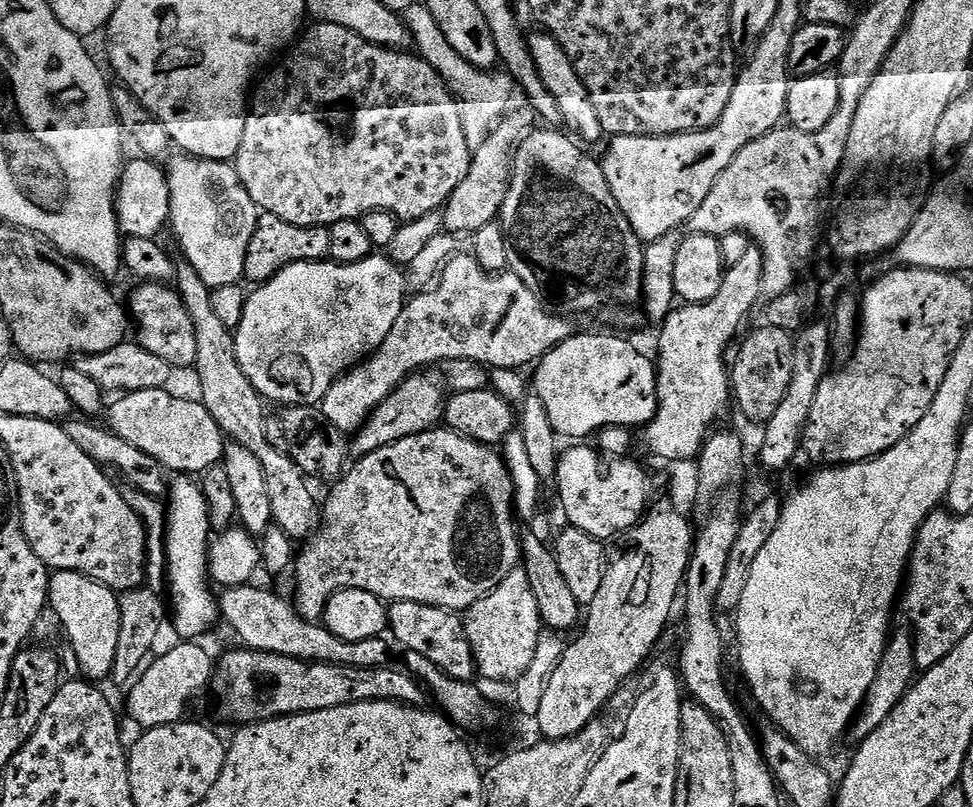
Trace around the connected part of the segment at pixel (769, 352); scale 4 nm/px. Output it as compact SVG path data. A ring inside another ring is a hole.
M762 324L741 344L730 368L730 388L743 416L757 426L766 424L785 397L793 374L793 335L778 327Z

